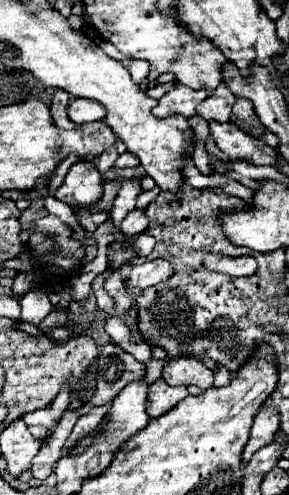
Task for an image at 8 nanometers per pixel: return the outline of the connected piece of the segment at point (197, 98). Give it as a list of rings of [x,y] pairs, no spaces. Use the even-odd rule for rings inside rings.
[[[176,84],[170,92],[166,92],[160,100],[158,100],[158,106],[152,110],[154,116],[158,118],[166,118],[170,114],[182,114],[186,118],[194,116],[196,114],[196,106],[206,98],[206,90],[200,88],[200,90],[192,90],[188,86],[182,86],[182,84]]]

